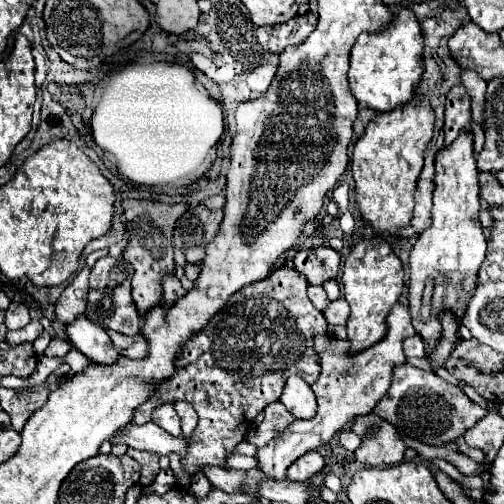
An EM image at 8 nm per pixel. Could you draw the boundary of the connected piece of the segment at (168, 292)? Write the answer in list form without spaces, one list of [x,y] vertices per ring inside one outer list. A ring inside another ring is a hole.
[[[168,275],[168,277],[164,277],[164,281],[162,281],[162,287],[164,287],[164,305],[174,305],[180,297],[184,297],[186,295],[186,289],[180,285],[180,279],[176,277],[176,275]]]

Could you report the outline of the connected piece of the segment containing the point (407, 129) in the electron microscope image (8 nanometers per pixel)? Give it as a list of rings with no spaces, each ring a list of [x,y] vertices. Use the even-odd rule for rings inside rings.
[[[416,93],[408,103],[380,113],[376,121],[370,121],[364,135],[356,141],[352,153],[352,175],[356,181],[358,211],[366,223],[378,231],[396,235],[400,227],[410,225],[414,209],[416,179],[422,171],[424,149],[432,139],[434,109],[428,97]]]

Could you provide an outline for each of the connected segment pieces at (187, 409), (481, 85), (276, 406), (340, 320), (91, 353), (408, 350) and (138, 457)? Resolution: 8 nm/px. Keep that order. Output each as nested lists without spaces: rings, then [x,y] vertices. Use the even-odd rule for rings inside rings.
[[[176,401],[174,409],[182,421],[182,437],[190,437],[198,425],[198,415],[196,415],[194,407],[186,401]]]
[[[462,71],[462,85],[466,87],[468,95],[472,97],[472,119],[484,129],[484,93],[486,93],[486,81],[478,73]]]
[[[276,401],[264,409],[264,421],[256,427],[254,433],[246,437],[246,441],[260,449],[268,445],[268,441],[272,441],[278,433],[282,433],[292,421],[294,421],[292,413],[288,413],[288,409],[280,401]]]
[[[340,297],[338,301],[330,303],[330,307],[324,311],[324,317],[330,325],[346,325],[350,317],[350,305],[346,303],[344,297]]]
[[[84,315],[78,317],[78,321],[74,325],[68,325],[64,331],[74,349],[84,353],[90,363],[112,365],[120,359],[120,353],[112,345],[108,333],[104,333],[104,329],[100,329],[98,325],[92,325]]]
[[[412,335],[404,341],[404,355],[406,357],[424,357],[424,343],[420,341],[418,335]]]
[[[128,449],[126,455],[140,463],[140,483],[142,483],[142,485],[150,485],[150,483],[154,481],[154,477],[158,475],[158,471],[160,471],[160,465],[158,465],[158,457],[156,457],[156,453]]]

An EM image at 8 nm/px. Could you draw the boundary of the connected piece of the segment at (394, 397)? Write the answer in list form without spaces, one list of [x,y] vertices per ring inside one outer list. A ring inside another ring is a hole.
[[[410,363],[396,365],[392,373],[392,385],[386,391],[386,395],[378,401],[374,413],[384,417],[388,423],[396,425],[396,429],[400,429],[400,433],[404,433],[410,439],[428,445],[446,445],[464,435],[488,413],[478,403],[472,403],[456,385],[446,383],[436,373],[422,371]]]

